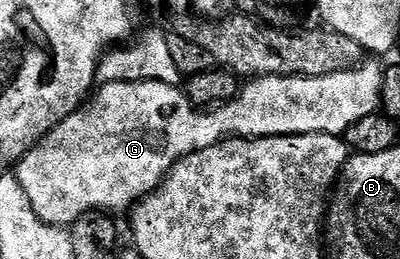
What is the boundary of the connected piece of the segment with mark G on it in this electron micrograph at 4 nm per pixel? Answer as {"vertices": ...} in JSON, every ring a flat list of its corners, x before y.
{"vertices":[[367,59,354,69,337,71,333,75,256,77,248,80,232,101,203,108,195,106,179,85,160,81,109,83,102,86,85,107,69,114,19,160,17,176,33,211,37,211,46,225,71,227,91,210,127,211,138,205,148,193,154,193,173,166,184,157,205,147,213,147,228,137,292,137,310,133,328,133,337,137,346,134,357,119,365,119,365,115,380,108,384,66,375,61,378,60]]}

